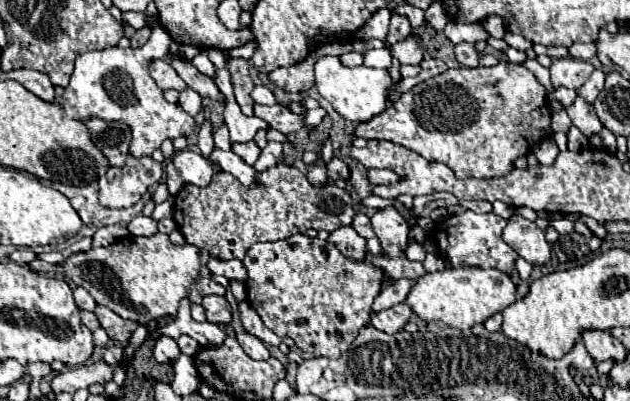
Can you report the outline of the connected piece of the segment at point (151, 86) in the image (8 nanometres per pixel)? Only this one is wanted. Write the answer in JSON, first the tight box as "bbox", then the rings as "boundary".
{"bbox":[61,27,195,159],"boundary":[[[155,27],[143,47],[109,47],[103,51],[85,51],[75,59],[75,71],[65,87],[61,105],[69,119],[85,121],[99,117],[103,121],[121,121],[131,129],[129,153],[139,159],[151,155],[165,139],[187,137],[195,131],[195,119],[181,109],[179,103],[169,103],[163,91],[149,75],[149,63],[167,56],[171,37],[163,27]]]}

